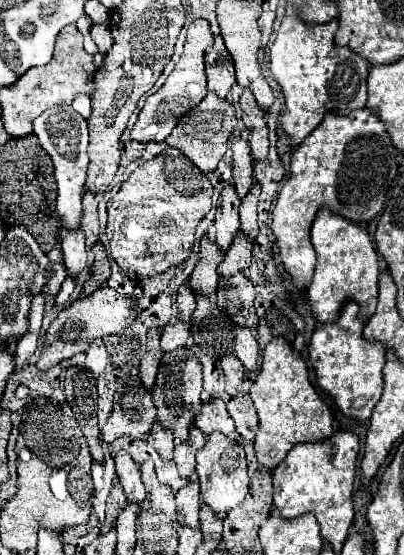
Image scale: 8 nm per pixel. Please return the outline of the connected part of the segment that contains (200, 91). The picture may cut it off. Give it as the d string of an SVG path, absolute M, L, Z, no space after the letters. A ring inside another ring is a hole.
M193 20L187 28L187 40L185 40L185 50L181 54L181 60L175 64L173 72L165 80L165 84L151 96L147 96L145 106L139 112L137 122L133 124L131 130L131 140L133 142L163 142L173 128L177 126L177 118L181 118L185 112L195 108L207 94L207 82L205 82L205 66L203 66L203 54L207 46L213 44L213 34L209 30L207 20Z

